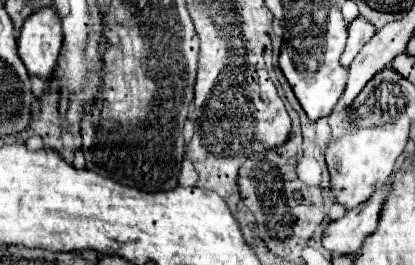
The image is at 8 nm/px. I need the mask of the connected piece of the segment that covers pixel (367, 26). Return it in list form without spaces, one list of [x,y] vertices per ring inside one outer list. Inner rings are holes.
[[[357,16],[353,20],[353,24],[349,24],[349,38],[347,38],[347,46],[345,46],[345,52],[341,56],[341,62],[345,64],[345,68],[353,62],[353,58],[359,54],[359,50],[375,36],[377,28],[365,20],[363,16]]]

